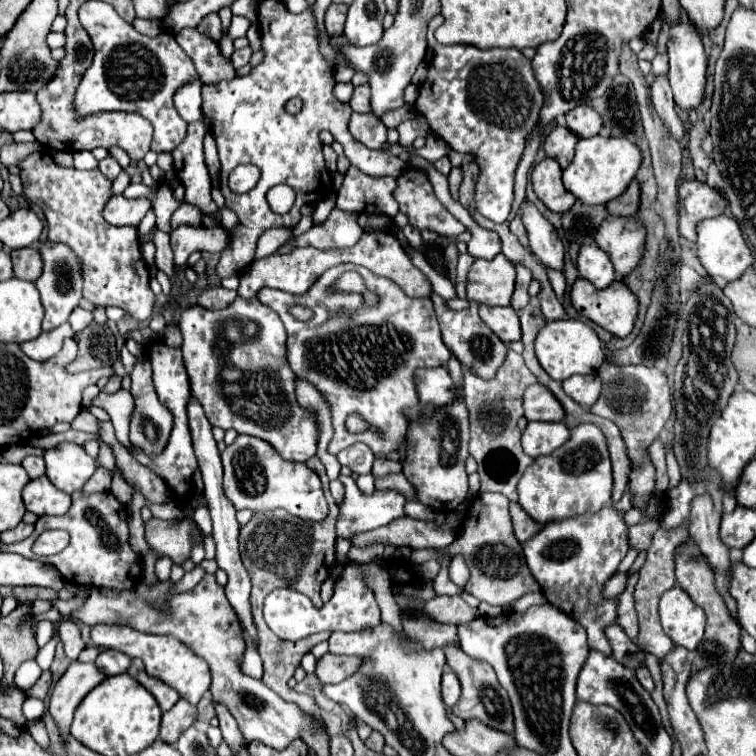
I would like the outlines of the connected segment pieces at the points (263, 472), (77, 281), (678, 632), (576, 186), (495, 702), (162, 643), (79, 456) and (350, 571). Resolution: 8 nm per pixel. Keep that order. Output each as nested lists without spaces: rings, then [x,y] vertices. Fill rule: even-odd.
[[[239,434],[235,442],[221,452],[221,460],[225,470],[223,490],[237,510],[249,508],[253,512],[267,512],[283,508],[303,520],[327,518],[327,500],[323,496],[319,476],[307,464],[283,460],[269,442]]]
[[[39,242],[39,254],[43,258],[43,274],[37,278],[35,286],[41,292],[41,302],[45,308],[43,330],[53,330],[69,320],[69,314],[79,306],[79,300],[83,298],[83,264],[73,248],[63,242]]]
[[[679,584],[667,590],[659,602],[659,616],[665,634],[679,646],[695,650],[705,632],[705,612],[695,606],[687,592]]]
[[[597,134],[591,138],[581,138],[577,142],[575,158],[563,170],[563,184],[583,204],[589,206],[607,204],[609,200],[621,196],[627,190],[639,166],[641,166],[641,152],[633,142],[629,142],[627,138],[603,138]]]
[[[445,648],[445,656],[447,656],[447,664],[451,666],[451,670],[457,674],[457,678],[461,680],[461,698],[459,704],[455,704],[451,710],[455,716],[463,718],[463,720],[471,720],[477,718],[479,722],[483,722],[489,728],[513,734],[513,712],[511,712],[511,702],[509,696],[505,692],[505,688],[497,682],[495,670],[487,664],[487,662],[479,662],[473,658],[467,658],[467,654],[463,654],[461,648]]]
[[[93,626],[91,630],[91,640],[97,648],[109,648],[127,654],[129,658],[139,658],[145,664],[145,672],[151,678],[159,678],[167,686],[179,692],[181,698],[185,698],[189,704],[197,704],[203,696],[203,692],[209,690],[211,676],[209,676],[209,666],[191,654],[187,646],[183,646],[179,640],[171,636],[153,636],[153,634],[141,634],[131,628],[113,628],[113,626]]]
[[[61,442],[47,450],[43,458],[47,464],[47,478],[65,494],[83,488],[95,472],[95,460],[75,442]]]
[[[359,562],[345,564],[339,580],[335,582],[335,594],[327,604],[323,604],[323,608],[316,609],[305,594],[293,588],[281,587],[274,589],[265,598],[263,614],[267,626],[283,640],[301,640],[317,632],[359,632],[381,624],[381,608],[375,600],[375,592],[365,582],[365,574],[361,572]]]

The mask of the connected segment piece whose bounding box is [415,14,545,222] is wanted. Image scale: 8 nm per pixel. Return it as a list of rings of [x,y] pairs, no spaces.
[[[437,14],[429,22],[427,42],[435,52],[435,58],[429,66],[427,80],[423,82],[423,88],[419,88],[419,98],[415,102],[415,108],[419,114],[423,114],[431,126],[431,130],[441,136],[453,150],[457,152],[473,152],[477,156],[477,164],[481,166],[481,176],[477,182],[477,210],[493,220],[493,222],[505,222],[511,204],[514,199],[515,170],[521,162],[525,142],[529,134],[535,130],[539,122],[539,112],[545,104],[543,90],[539,82],[533,76],[531,60],[523,56],[519,48],[477,48],[467,44],[453,44],[443,46],[435,40],[435,28],[441,26],[441,14]]]

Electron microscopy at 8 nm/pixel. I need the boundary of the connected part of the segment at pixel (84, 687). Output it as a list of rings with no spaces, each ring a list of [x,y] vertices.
[[[73,662],[67,672],[59,678],[51,692],[49,700],[49,714],[55,720],[61,734],[69,734],[69,726],[73,720],[73,712],[79,702],[93,690],[99,682],[103,682],[103,674],[95,670],[95,664],[81,664]]]

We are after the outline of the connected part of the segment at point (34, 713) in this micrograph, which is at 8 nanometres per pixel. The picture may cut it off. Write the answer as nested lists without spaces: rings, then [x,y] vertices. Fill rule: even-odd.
[[[25,698],[25,702],[23,702],[23,714],[25,714],[25,718],[35,720],[35,718],[39,718],[43,712],[45,712],[45,704],[43,704],[41,700]]]

